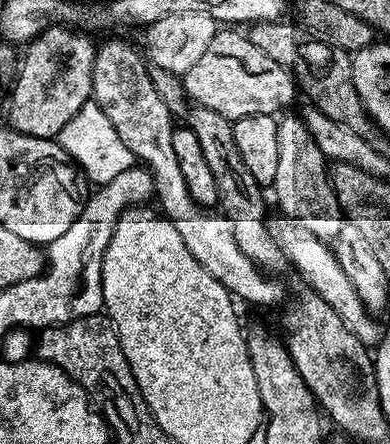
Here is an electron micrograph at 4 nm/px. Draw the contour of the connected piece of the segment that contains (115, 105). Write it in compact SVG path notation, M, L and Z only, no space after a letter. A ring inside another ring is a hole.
M119 39L101 43L97 48L92 73L94 104L111 120L115 131L119 131L119 139L127 143L134 158L153 176L153 192L155 201L158 201L156 204L175 227L175 231L179 231L183 243L187 243L187 251L195 255L195 263L211 271L211 275L215 275L215 279L219 279L219 283L223 283L223 287L234 298L241 300L242 297L253 305L280 306L286 300L282 278L266 275L255 263L251 263L251 259L247 259L247 255L243 255L239 243L235 243L235 231L231 231L231 223L224 213L210 211L191 199L191 191L187 191L187 182L183 179L179 159L171 147L175 121L166 103L155 90L149 70L146 60L143 57L141 59L129 44Z

